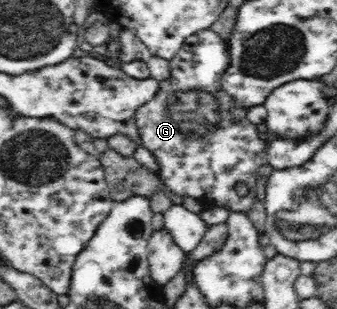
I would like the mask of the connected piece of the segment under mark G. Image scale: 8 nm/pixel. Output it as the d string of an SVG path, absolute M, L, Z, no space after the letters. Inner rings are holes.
M206 29L190 35L176 57L170 60L170 79L159 82L156 97L136 109L134 120L140 131L141 144L156 158L159 169L157 178L162 186L183 197L227 207L232 212L248 213L257 197L256 171L268 161L268 143L259 137L257 125L248 121L247 111L221 89L220 79L230 63L229 46L215 31ZM238 183L248 186L249 193L245 197L238 196Z

